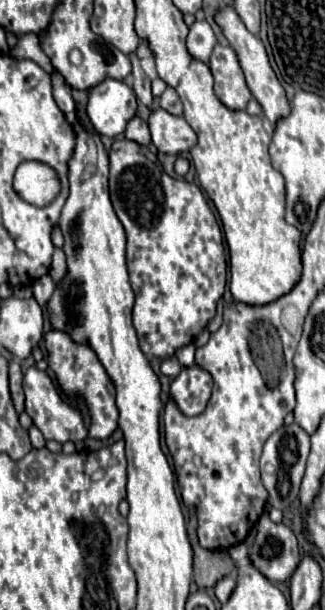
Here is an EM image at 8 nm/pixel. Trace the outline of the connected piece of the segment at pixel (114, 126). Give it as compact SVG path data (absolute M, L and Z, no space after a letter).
M107 78L99 82L87 102L87 116L97 134L121 136L137 112L137 98L129 84Z

